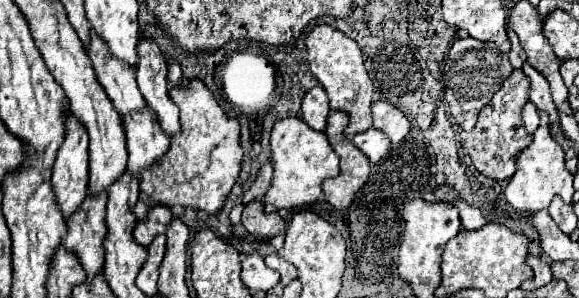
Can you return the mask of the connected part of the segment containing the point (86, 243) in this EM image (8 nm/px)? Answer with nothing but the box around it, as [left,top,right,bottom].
[64,193,108,281]

